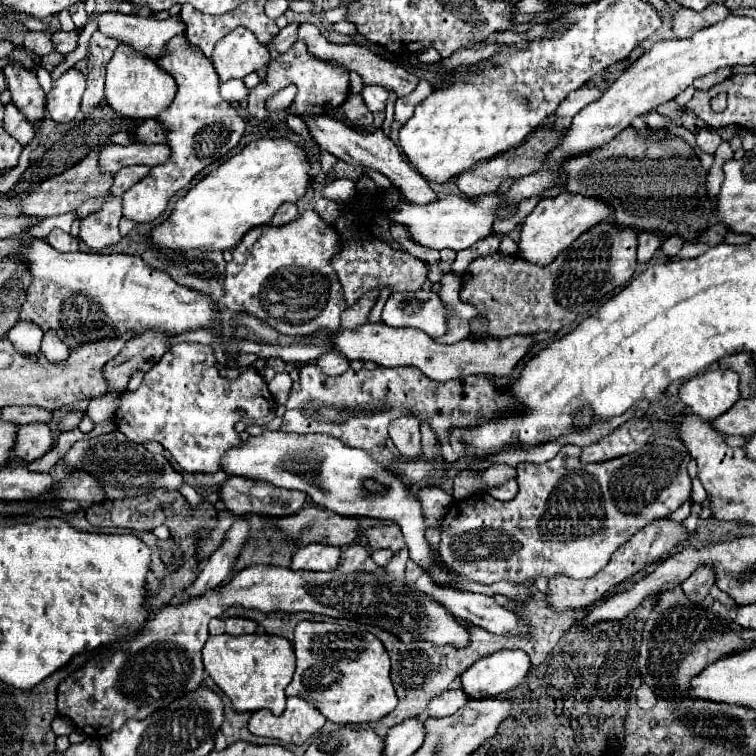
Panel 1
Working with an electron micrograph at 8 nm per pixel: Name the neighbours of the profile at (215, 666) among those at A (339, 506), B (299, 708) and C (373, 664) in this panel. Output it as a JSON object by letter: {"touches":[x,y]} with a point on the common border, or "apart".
{"A":"apart","B":{"touches":[271,711]},"C":{"touches":[294,669]}}

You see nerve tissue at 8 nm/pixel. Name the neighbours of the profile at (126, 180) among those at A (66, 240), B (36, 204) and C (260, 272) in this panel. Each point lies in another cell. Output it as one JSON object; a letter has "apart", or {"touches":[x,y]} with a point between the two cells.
{"A":"apart","B":{"touches":[112,184]},"C":"apart"}

